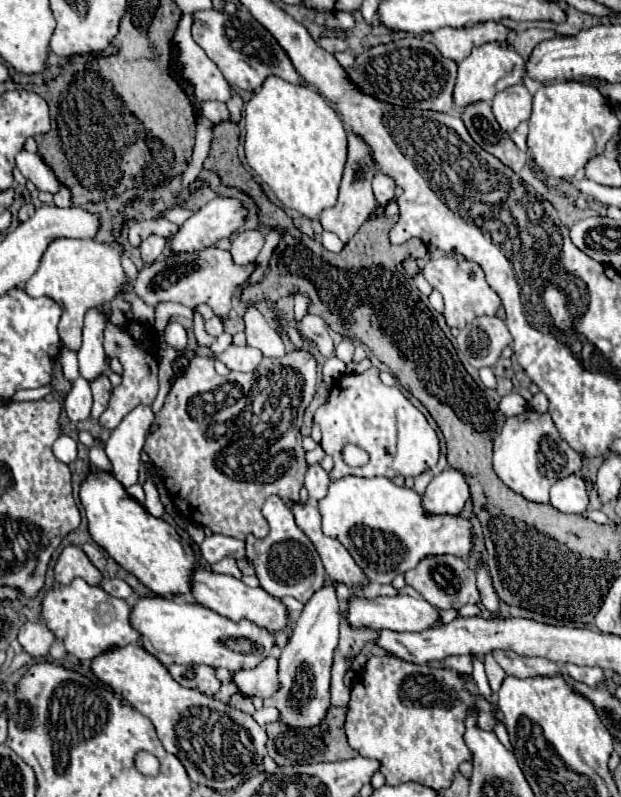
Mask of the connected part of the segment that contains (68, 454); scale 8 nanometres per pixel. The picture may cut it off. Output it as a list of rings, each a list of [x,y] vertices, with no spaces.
[[[60,434],[58,440],[54,442],[54,456],[64,464],[74,462],[76,460],[76,442],[70,436]]]

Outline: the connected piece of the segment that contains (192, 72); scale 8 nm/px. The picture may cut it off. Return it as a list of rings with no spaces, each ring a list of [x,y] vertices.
[[[184,14],[174,34],[174,44],[178,48],[178,58],[174,62],[174,74],[176,78],[182,78],[194,84],[194,94],[198,102],[206,102],[206,100],[228,102],[234,90],[226,82],[218,66],[192,40],[192,32],[190,32],[192,22],[194,22],[192,14]]]

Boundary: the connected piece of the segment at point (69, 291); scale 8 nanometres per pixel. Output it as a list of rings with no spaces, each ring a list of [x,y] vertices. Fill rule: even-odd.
[[[58,238],[46,248],[36,274],[32,274],[32,278],[24,284],[24,292],[28,296],[48,296],[58,306],[62,306],[58,334],[64,346],[68,346],[70,350],[78,352],[80,348],[86,310],[110,302],[118,294],[118,288],[126,282],[126,274],[120,266],[120,256],[122,248],[118,246],[118,242],[100,244],[94,240]]]

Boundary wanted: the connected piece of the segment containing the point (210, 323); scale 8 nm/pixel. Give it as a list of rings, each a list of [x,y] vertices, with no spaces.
[[[213,316],[209,320],[205,321],[205,331],[214,337],[218,337],[224,332],[222,321],[219,317]]]

